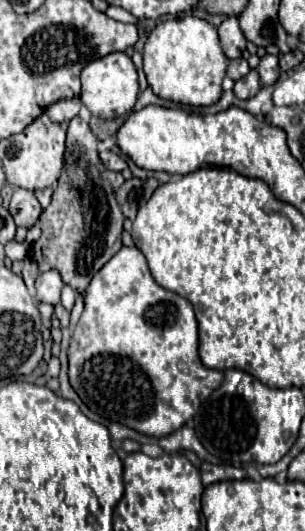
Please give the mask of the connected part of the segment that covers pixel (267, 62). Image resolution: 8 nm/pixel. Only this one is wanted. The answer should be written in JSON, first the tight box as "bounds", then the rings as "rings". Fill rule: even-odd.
{"bounds":[258,55,280,85],"rings":[[[264,55],[260,59],[258,65],[258,73],[260,73],[260,83],[262,85],[274,85],[280,77],[280,69],[278,69],[278,57],[276,55]]]}

